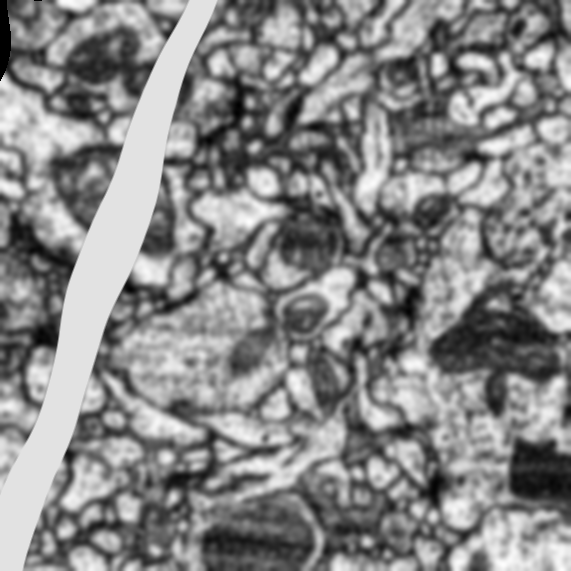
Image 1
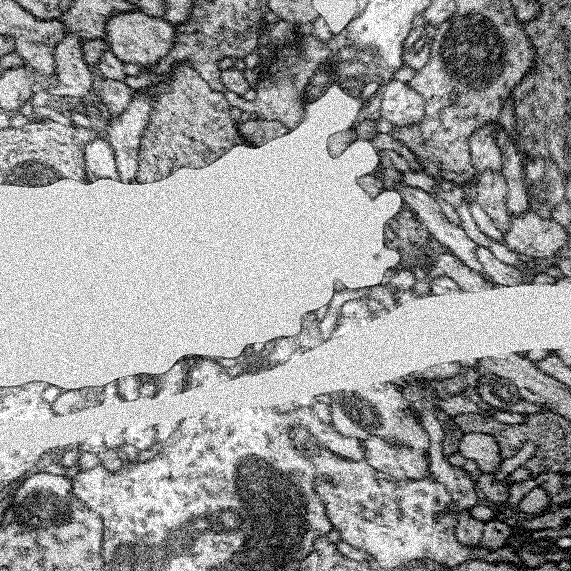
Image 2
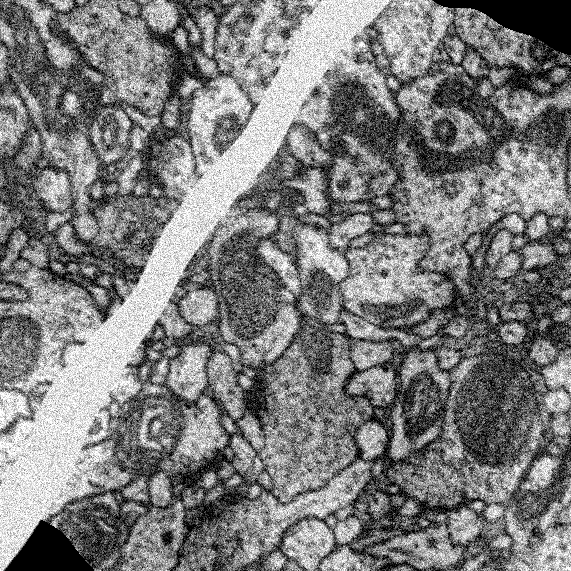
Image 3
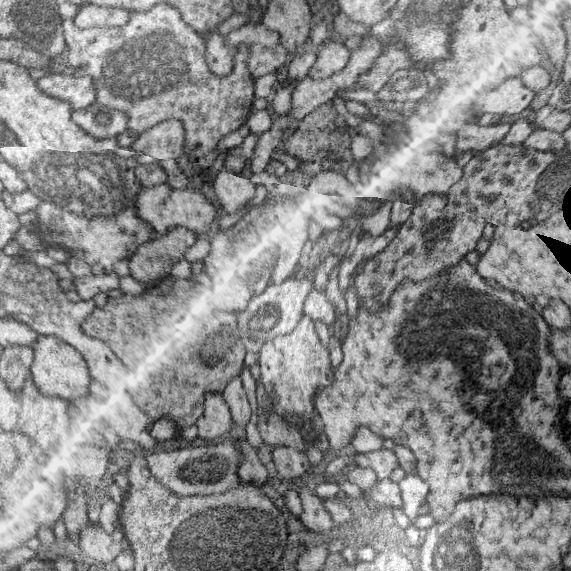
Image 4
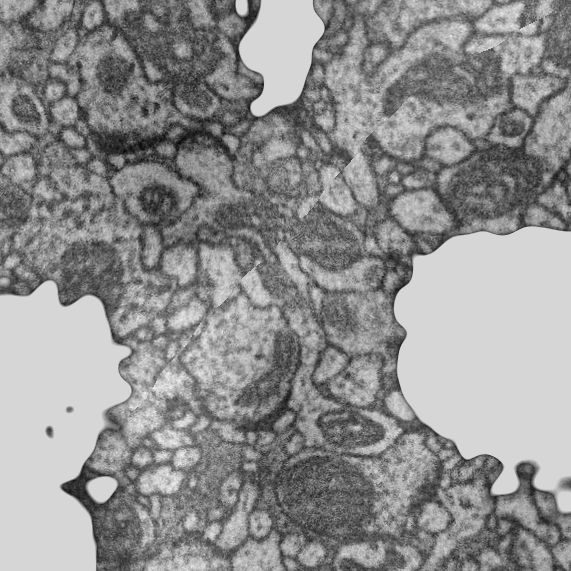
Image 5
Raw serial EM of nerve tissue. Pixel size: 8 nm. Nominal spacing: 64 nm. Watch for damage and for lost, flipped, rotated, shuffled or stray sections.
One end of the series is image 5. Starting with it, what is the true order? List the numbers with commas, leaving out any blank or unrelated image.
5, 3, 4, 2, 1

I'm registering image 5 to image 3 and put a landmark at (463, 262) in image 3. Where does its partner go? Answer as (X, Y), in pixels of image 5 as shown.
(203, 412)

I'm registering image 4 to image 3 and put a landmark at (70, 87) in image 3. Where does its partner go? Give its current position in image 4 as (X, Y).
(431, 38)

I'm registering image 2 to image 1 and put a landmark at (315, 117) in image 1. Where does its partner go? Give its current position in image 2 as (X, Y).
(436, 249)

